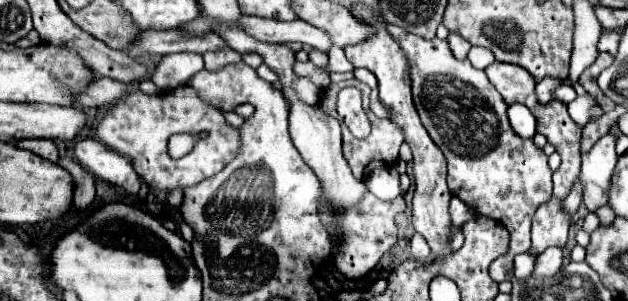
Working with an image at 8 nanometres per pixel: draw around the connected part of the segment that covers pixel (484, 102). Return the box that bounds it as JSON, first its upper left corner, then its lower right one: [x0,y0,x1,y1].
[387,25,553,283]

